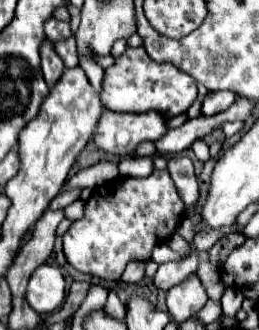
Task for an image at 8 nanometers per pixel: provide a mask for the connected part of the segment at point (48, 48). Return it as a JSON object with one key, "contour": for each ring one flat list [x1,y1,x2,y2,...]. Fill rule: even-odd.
{"contour":[[44,39,44,41,42,41,40,57,42,57,42,73,44,73,44,79,46,79,48,85,52,85,52,83,58,81,58,77,62,75,64,63,62,63,62,59,58,57,58,53,56,53,56,49,54,49,54,43,52,43,50,39]]}

